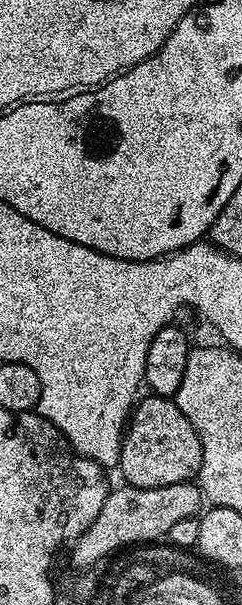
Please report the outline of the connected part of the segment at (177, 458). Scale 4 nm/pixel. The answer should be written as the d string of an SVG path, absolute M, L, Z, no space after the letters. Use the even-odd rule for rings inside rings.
M146 395L136 401L131 419L123 433L119 473L131 487L163 487L172 483L192 481L201 470L201 443L199 434L176 399L167 396Z

